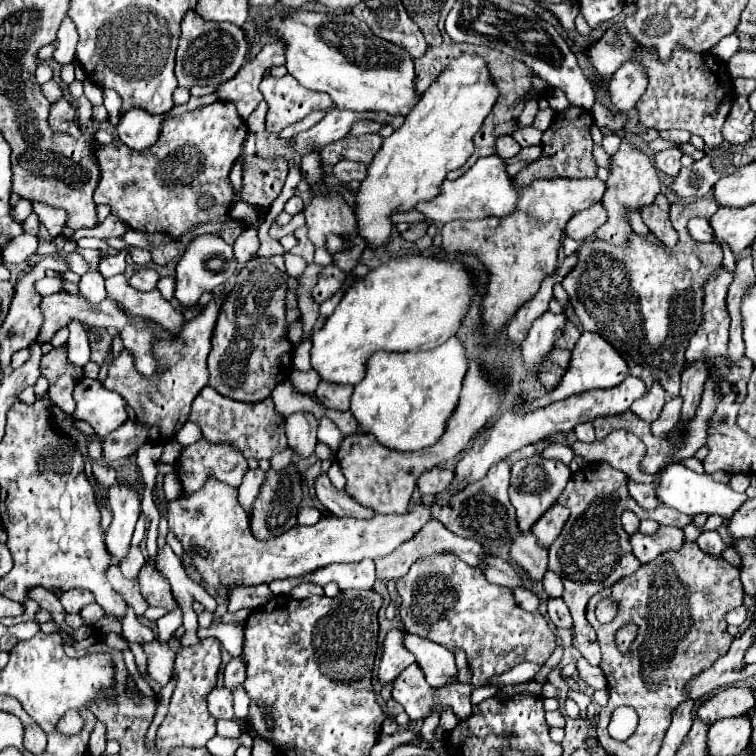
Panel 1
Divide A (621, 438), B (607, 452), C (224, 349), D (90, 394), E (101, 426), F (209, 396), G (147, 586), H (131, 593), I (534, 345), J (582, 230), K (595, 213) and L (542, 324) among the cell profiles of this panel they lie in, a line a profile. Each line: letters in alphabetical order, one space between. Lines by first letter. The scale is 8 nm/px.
A B
C
D E
F
G
H
I L
J K

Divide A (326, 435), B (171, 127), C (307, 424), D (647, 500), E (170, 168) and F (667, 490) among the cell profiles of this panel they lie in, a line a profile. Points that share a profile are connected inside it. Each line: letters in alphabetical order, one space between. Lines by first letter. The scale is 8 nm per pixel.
A
B E
C
D
F

